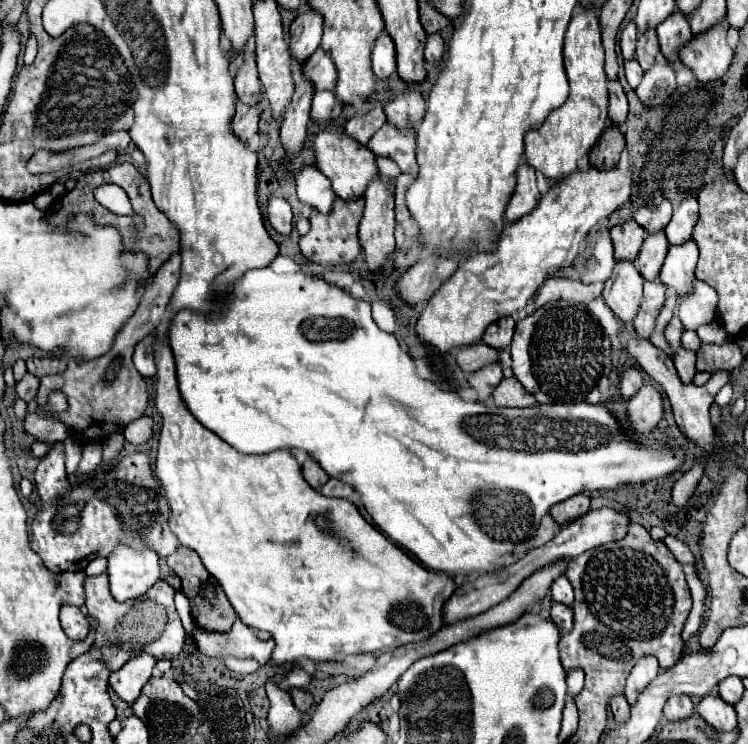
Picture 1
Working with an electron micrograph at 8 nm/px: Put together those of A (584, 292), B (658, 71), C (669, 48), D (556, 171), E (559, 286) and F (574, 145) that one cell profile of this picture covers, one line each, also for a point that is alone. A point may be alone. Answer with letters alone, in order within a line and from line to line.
A E
B
C
D F

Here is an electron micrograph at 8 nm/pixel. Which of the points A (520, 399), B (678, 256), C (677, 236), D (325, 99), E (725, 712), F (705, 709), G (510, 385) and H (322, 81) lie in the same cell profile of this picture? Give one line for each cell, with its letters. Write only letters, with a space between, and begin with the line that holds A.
A G
B
C
D
E F
H

